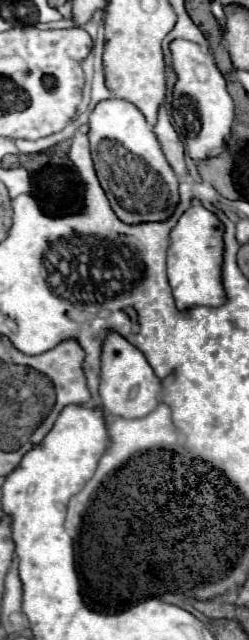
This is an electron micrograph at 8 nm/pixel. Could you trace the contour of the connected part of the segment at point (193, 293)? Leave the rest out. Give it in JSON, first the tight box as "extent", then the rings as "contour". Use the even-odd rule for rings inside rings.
{"extent":[167,201,223,309],"contour":[[[193,201],[189,211],[179,219],[177,227],[171,231],[171,247],[167,257],[167,275],[175,301],[179,309],[189,309],[191,305],[221,305],[223,289],[219,281],[221,257],[223,257],[223,225],[221,221],[203,209],[199,201]]]}

